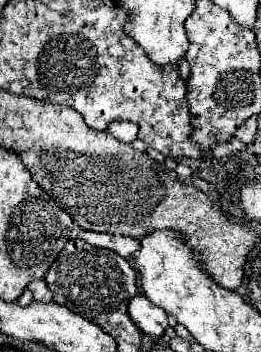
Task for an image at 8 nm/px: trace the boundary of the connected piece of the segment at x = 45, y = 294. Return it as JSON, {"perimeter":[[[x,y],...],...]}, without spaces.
{"perimeter":[[[32,280],[32,284],[28,284],[28,290],[32,290],[34,300],[40,300],[40,302],[52,300],[52,292],[48,290],[48,284],[44,284],[44,280]]]}

